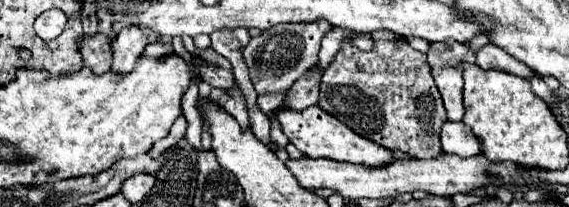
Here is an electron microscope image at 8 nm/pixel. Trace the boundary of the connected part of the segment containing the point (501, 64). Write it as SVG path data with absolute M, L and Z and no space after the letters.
M492 43L476 49L474 53L476 53L476 65L480 65L482 69L498 69L498 71L506 71L506 73L512 73L512 75L518 75L524 79L534 75L534 71L530 67L516 61L514 57L510 57L506 51L498 49Z

